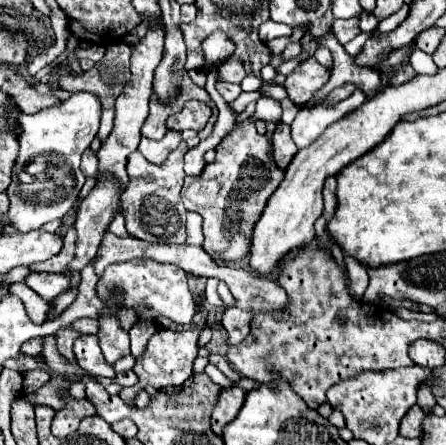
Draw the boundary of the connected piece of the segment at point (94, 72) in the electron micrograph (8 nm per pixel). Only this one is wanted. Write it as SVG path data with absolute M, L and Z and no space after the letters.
M115 43L115 45L107 47L103 59L101 59L99 63L95 63L95 67L93 67L91 71L83 73L83 75L77 75L77 73L73 73L73 71L67 71L67 73L63 73L63 75L57 79L57 83L59 83L61 89L67 89L67 91L71 91L71 93L91 91L91 93L95 93L95 95L99 95L99 97L103 99L101 129L99 129L99 133L97 133L101 139L105 139L105 137L111 133L111 129L113 129L113 119L115 119L115 115L113 115L113 103L115 103L115 99L121 95L123 85L125 85L127 79L129 79L129 57L131 57L131 51L129 51L129 47L127 47L127 51L123 51L121 47L127 47L127 45L125 45L125 43Z

